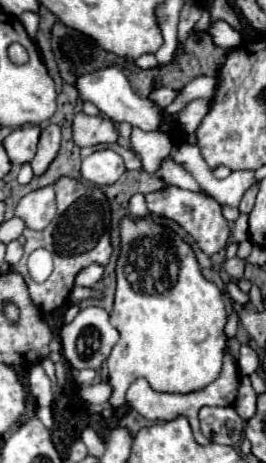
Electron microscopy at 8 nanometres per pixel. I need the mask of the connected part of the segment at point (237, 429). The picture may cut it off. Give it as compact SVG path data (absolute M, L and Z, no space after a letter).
M202 407L200 415L202 435L220 445L236 445L244 433L244 421L234 407Z

